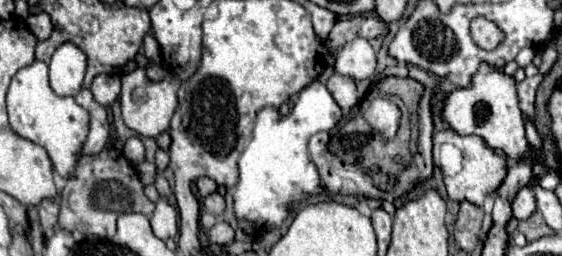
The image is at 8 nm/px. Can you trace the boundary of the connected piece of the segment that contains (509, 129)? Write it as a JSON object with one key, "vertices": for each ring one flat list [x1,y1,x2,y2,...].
{"vertices":[[481,64,479,70,471,78,469,88,457,88,453,92,445,94,441,118,449,124,449,128,461,136,475,134,483,138,487,146,501,148,511,160,519,160,523,154,531,152,531,146,525,138,523,128,523,114,517,104,517,90,515,90,515,78,507,76,503,68]]}

